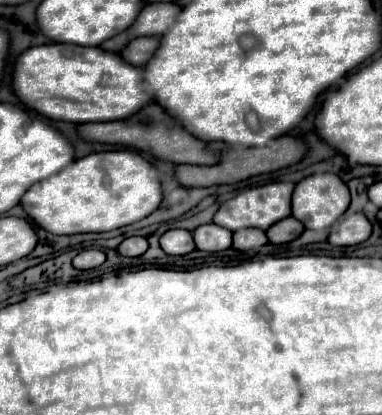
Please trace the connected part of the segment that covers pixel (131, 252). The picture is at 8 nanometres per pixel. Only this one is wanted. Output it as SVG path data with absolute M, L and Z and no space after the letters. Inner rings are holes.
M131 236L131 238L125 238L119 246L117 246L117 252L121 256L141 256L145 254L147 250L147 238L143 236Z

